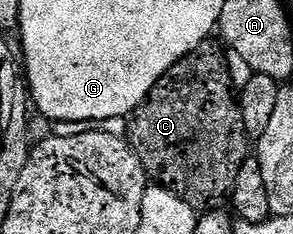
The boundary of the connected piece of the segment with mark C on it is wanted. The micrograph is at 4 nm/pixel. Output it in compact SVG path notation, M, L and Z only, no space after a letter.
M205 44L173 64L156 81L143 102L132 111L126 137L153 183L174 192L178 200L186 200L186 204L197 212L221 209L232 193L234 180L238 180L238 168L242 168L250 156L250 139L242 120L237 91L227 70L225 51Z

